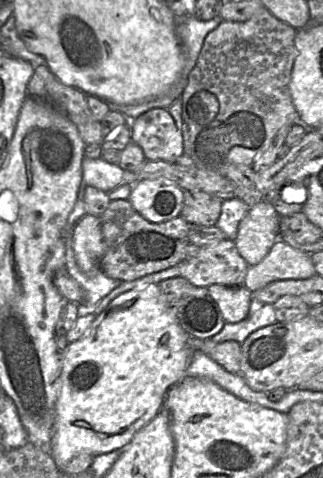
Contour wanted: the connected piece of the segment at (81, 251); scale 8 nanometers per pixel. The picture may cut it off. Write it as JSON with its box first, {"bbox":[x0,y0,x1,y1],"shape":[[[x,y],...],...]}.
{"bbox":[73,214,104,272],"shape":[[[86,214],[75,226],[73,249],[78,266],[83,272],[100,268],[104,241],[100,217]]]}

